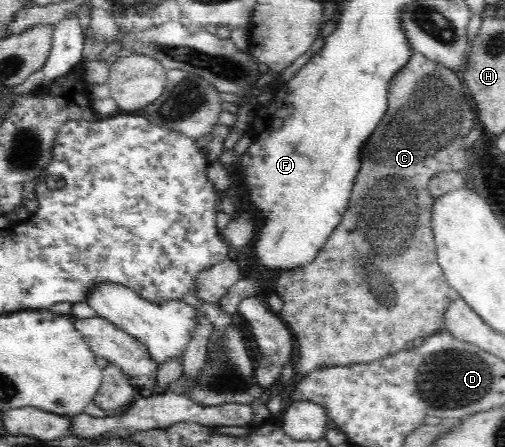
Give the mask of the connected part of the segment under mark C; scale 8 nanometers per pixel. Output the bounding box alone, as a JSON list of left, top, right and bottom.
[272,50,477,375]

